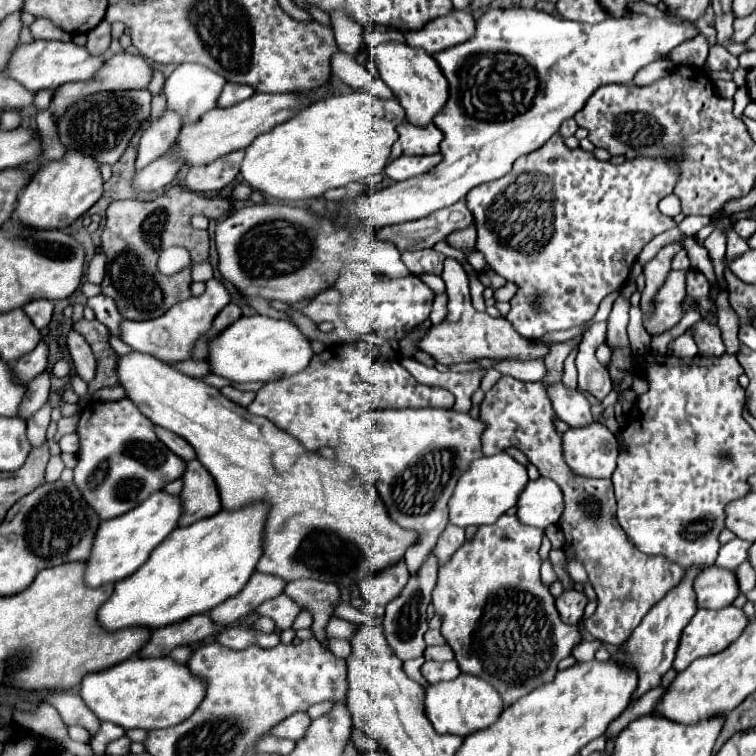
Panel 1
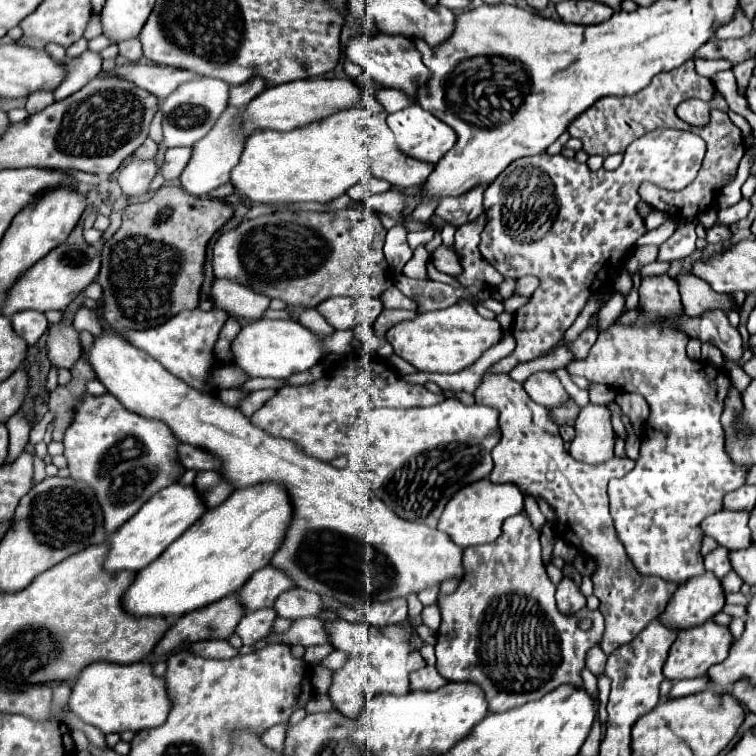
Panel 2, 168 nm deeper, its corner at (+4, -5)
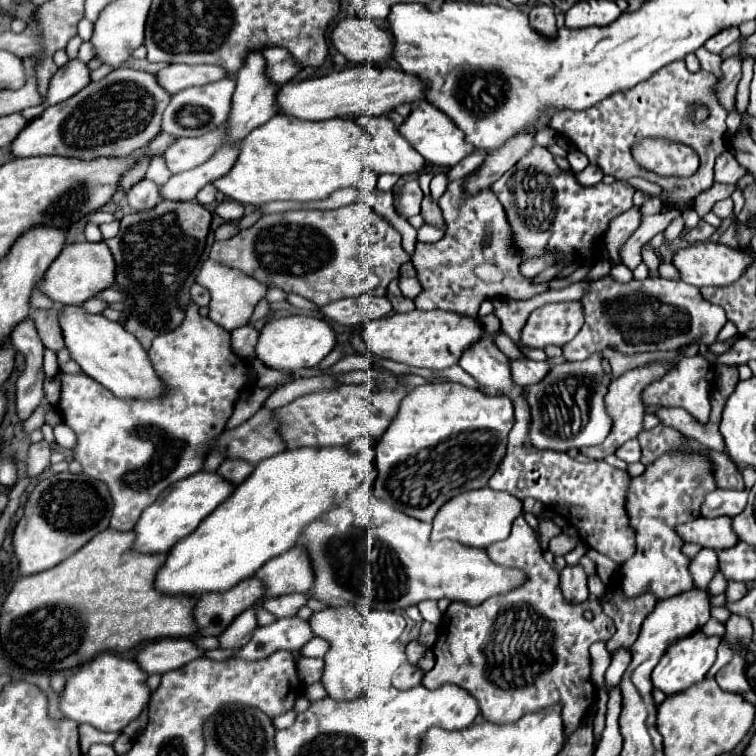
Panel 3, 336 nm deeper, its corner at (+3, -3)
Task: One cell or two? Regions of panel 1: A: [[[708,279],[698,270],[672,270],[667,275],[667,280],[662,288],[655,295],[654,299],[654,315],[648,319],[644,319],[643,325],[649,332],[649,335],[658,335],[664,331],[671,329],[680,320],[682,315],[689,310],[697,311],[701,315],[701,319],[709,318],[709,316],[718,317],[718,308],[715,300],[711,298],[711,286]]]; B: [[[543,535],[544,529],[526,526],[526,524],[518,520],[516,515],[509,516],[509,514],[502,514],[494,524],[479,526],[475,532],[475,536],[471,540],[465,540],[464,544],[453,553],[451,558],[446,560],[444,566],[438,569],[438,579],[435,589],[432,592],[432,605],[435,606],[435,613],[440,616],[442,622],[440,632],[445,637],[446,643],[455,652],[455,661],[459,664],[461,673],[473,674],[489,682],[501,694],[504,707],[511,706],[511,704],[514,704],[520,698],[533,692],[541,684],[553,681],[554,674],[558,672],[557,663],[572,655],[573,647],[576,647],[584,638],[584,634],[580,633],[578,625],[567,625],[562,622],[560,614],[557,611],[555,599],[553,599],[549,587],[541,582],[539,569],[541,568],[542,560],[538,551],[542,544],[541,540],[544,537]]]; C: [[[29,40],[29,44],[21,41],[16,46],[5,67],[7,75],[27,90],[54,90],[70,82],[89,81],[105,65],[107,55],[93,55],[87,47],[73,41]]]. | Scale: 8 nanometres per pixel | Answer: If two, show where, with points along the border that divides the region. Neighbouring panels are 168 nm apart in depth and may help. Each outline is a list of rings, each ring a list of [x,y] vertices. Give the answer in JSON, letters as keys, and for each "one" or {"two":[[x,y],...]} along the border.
{"A":{"two":[[686,271],[685,293],[680,302],[682,314]]},"B":"one","C":"one"}

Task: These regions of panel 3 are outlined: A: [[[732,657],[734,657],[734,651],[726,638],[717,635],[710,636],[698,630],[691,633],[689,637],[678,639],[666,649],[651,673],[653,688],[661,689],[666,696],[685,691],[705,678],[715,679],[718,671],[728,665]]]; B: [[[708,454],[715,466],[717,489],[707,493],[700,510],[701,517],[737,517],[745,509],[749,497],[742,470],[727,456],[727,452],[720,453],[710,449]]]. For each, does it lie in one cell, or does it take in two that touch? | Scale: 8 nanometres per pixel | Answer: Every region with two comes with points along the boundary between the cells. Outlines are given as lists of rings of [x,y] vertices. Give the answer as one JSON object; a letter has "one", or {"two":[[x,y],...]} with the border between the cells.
{"A":{"two":[[723,638],[717,648],[715,660],[707,670],[707,677]]},"B":{"two":[[717,488],[731,488],[745,488]]}}

